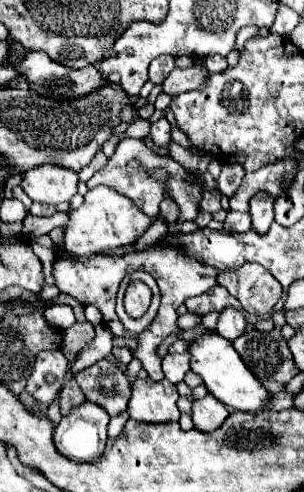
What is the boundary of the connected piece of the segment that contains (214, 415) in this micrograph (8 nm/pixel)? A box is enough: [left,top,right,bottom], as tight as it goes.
[192,394,228,432]

